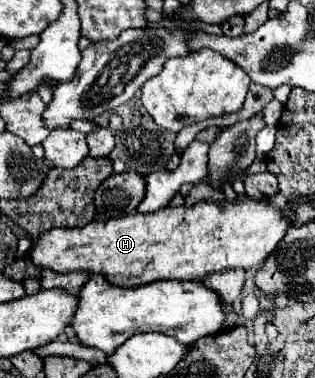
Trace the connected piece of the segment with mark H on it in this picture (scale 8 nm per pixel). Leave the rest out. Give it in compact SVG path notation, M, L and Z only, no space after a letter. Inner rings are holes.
M240 195L238 201L228 201L224 207L214 201L200 201L188 209L164 207L154 213L136 211L106 223L92 221L80 229L50 229L36 239L28 255L40 269L52 269L56 273L100 273L116 287L140 287L166 279L196 281L208 273L234 267L260 267L282 235L286 235L288 227L288 219L268 199L252 201Z

